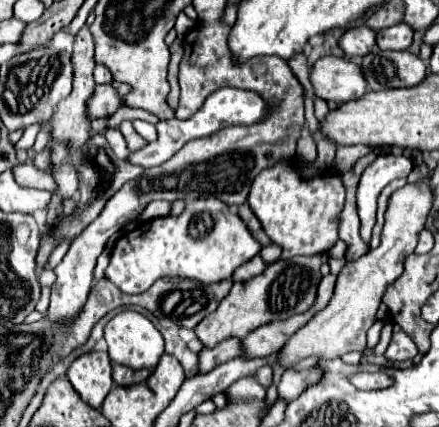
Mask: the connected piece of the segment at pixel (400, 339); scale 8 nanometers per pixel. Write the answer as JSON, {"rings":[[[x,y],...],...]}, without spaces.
{"rings":[[[398,332],[398,334],[392,334],[392,340],[390,340],[390,346],[386,350],[386,358],[390,362],[402,362],[402,360],[412,360],[414,356],[418,354],[416,346],[412,344],[412,340]]]}

